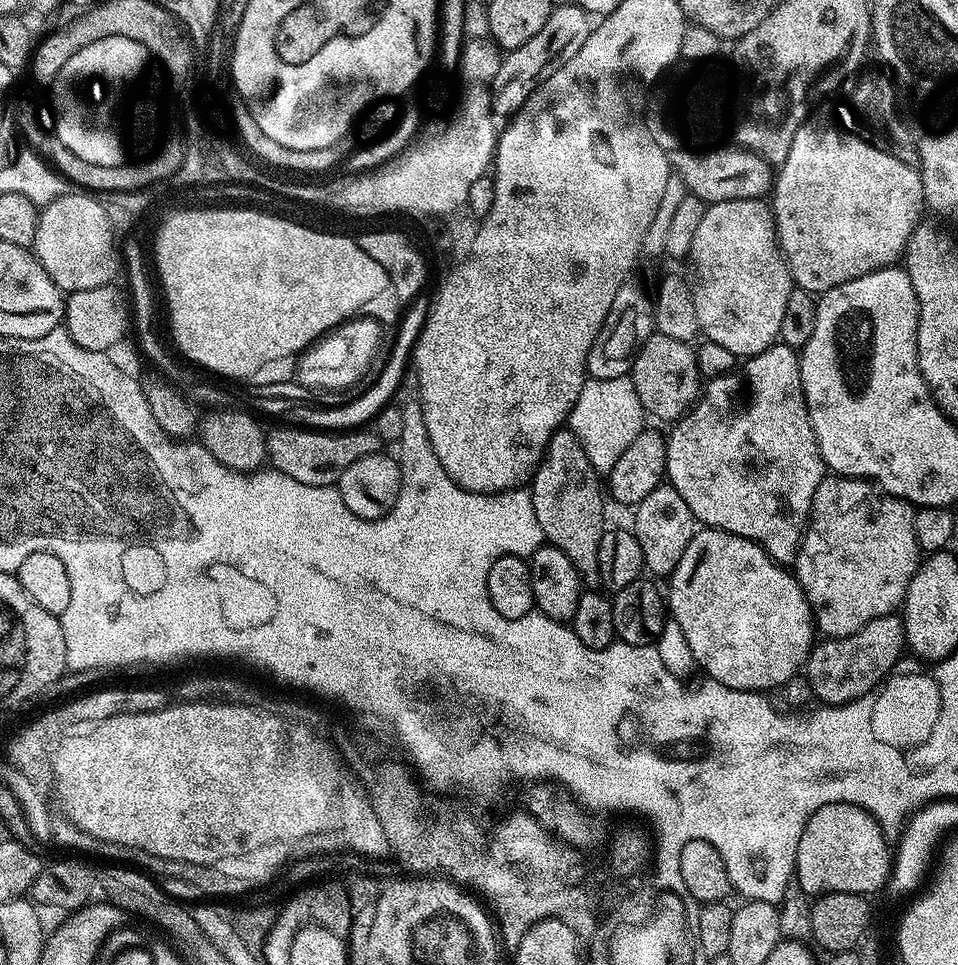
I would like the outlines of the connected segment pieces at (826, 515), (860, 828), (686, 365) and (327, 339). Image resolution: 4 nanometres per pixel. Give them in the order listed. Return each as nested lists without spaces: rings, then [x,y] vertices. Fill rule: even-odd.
[[[835,474],[825,475],[824,481],[818,486],[818,490],[812,499],[812,514],[808,517],[808,526],[804,530],[804,539],[800,541],[800,551],[796,553],[794,561],[794,575],[800,581],[804,592],[808,595],[808,600],[812,603],[814,611],[814,623],[825,637],[849,636],[858,630],[862,630],[862,626],[866,626],[870,622],[874,622],[883,616],[891,616],[904,603],[904,595],[910,586],[910,582],[914,578],[916,569],[920,566],[922,553],[920,551],[920,543],[914,534],[914,514],[916,508],[909,504],[906,500],[899,500],[897,496],[889,496],[885,494],[875,483],[869,482],[864,478],[855,476],[837,476]]]
[[[827,804],[819,808],[806,823],[798,838],[796,847],[796,867],[794,880],[799,891],[805,894],[823,894],[825,892],[858,892],[869,894],[882,889],[889,883],[892,871],[893,853],[888,852],[889,837],[884,835],[879,821],[865,808],[856,804]]]
[[[659,334],[649,336],[640,347],[636,361],[632,363],[630,379],[634,382],[634,390],[638,390],[645,413],[667,422],[675,422],[686,415],[695,406],[702,391],[696,348],[687,340],[675,340]]]
[[[363,314],[341,324],[339,328],[311,345],[300,356],[295,369],[295,382],[299,383],[301,389],[310,388],[313,390],[339,390],[338,388],[344,388],[347,384],[354,383],[371,366],[372,359],[375,358],[376,351],[380,348],[380,330],[382,330],[382,324],[379,321]]]

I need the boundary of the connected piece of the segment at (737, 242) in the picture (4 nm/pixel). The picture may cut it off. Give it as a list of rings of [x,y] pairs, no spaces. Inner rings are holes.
[[[763,199],[727,200],[707,205],[694,234],[691,260],[696,267],[696,280],[692,284],[694,310],[698,310],[701,333],[711,343],[726,346],[726,350],[737,358],[756,356],[777,343],[782,313],[786,310],[786,302],[794,285],[788,262],[780,250],[780,241],[776,238],[776,218]]]

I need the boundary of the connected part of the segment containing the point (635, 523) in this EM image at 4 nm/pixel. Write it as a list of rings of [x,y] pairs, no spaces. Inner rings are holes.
[[[667,482],[650,490],[650,494],[646,494],[646,498],[642,498],[642,502],[635,505],[634,512],[636,512],[636,517],[633,518],[632,524],[630,523],[630,530],[638,538],[638,546],[642,546],[645,569],[656,578],[671,577],[678,562],[682,562],[682,554],[686,554],[686,546],[690,546],[690,538],[694,538],[698,530],[696,515],[690,510],[690,506],[686,506],[686,498],[682,498],[682,494],[678,494],[678,490],[674,490]]]

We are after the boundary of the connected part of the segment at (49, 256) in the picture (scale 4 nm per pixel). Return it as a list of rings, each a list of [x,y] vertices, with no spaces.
[[[59,195],[55,200],[43,205],[34,245],[36,259],[64,294],[113,283],[117,279],[116,256],[118,260],[118,242],[116,246],[112,220],[108,217],[109,209],[103,204],[104,209],[96,201],[99,199],[91,195],[68,195]]]

